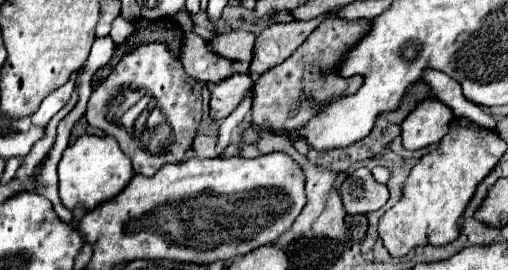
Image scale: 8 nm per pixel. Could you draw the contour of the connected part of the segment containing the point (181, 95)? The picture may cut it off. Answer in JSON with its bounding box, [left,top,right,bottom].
[85,42,201,176]

